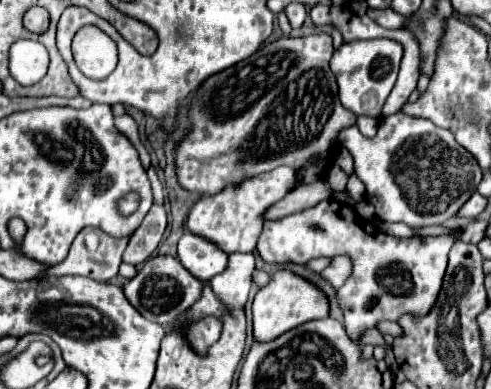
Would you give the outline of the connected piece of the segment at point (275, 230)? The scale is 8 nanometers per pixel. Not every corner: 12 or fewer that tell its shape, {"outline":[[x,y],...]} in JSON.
{"outline":[[330,198],[266,220],[264,262],[348,254],[350,340],[442,290],[452,236],[390,236]]}

